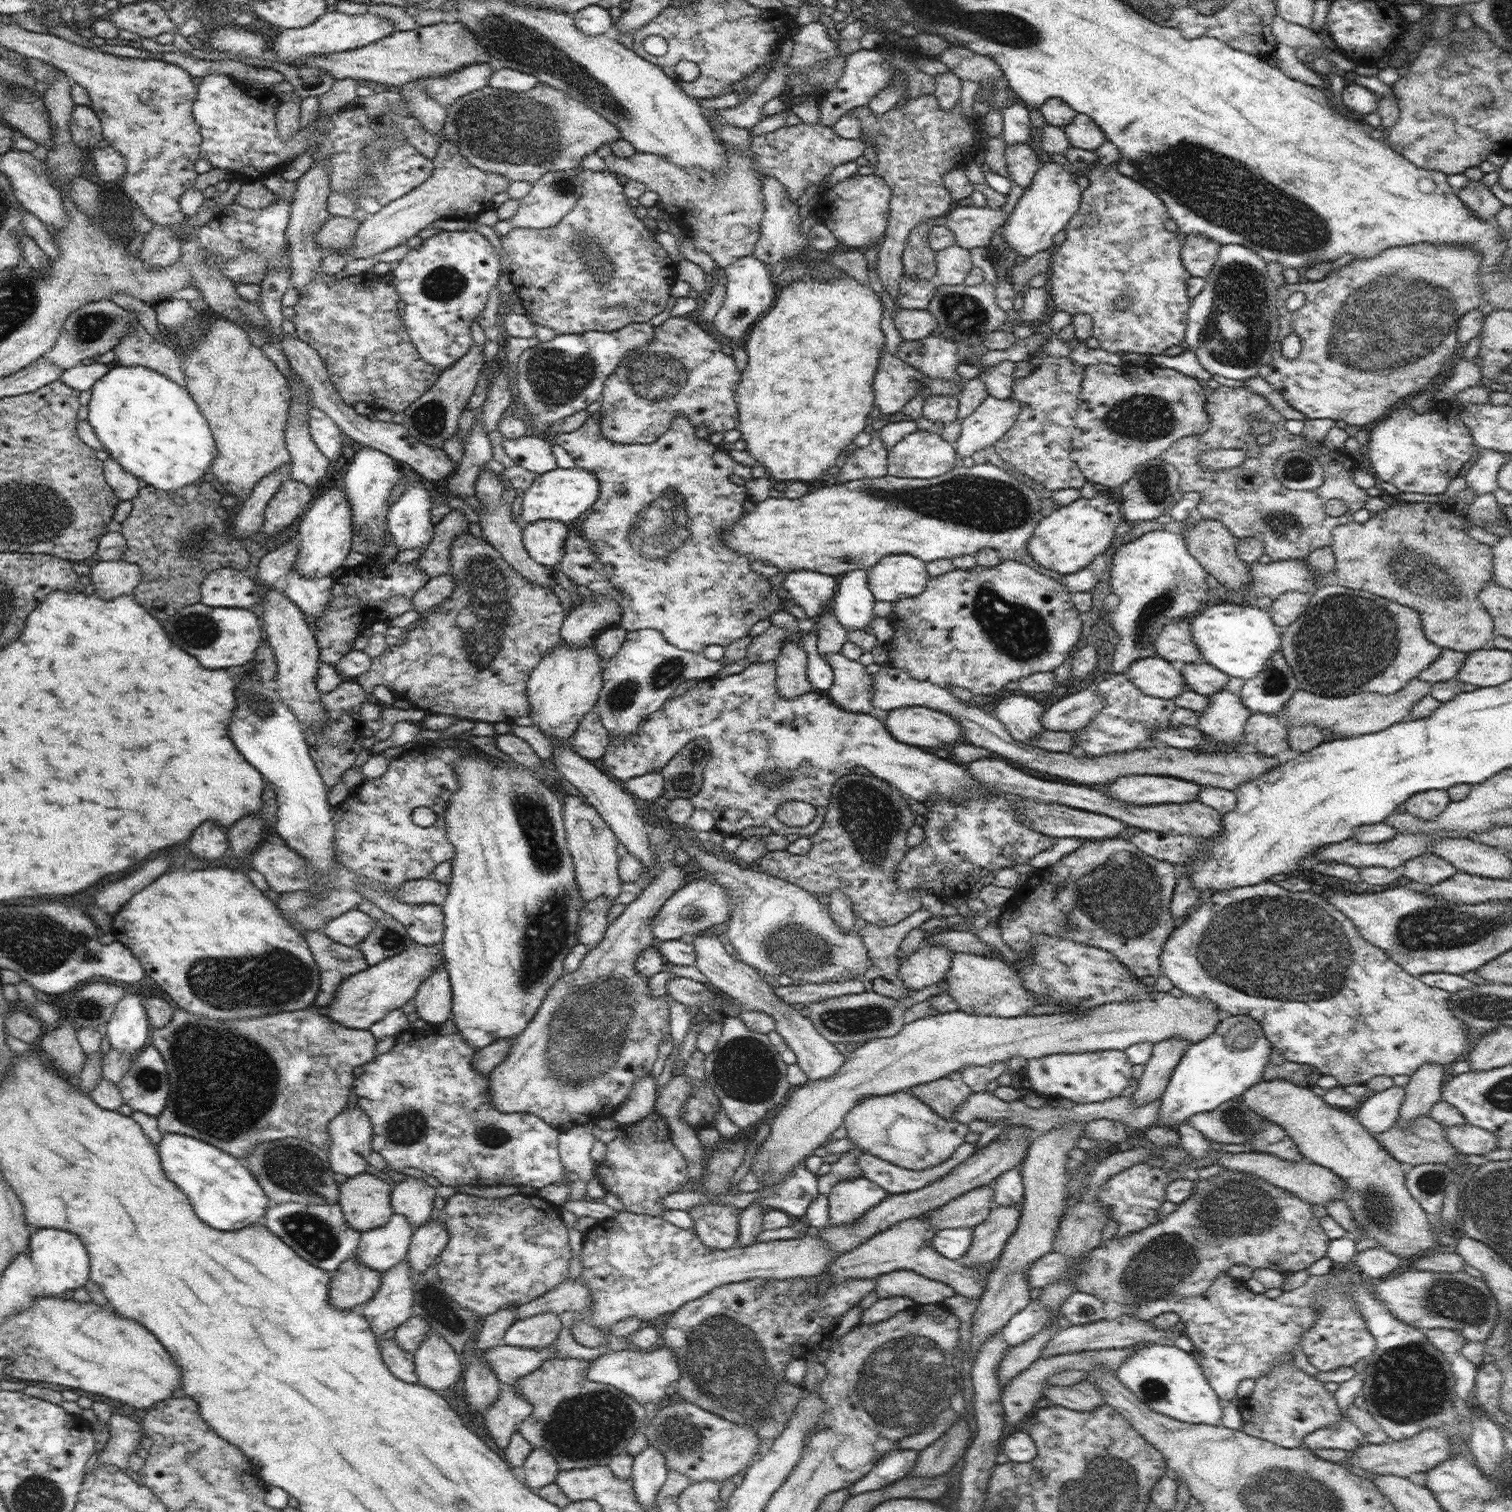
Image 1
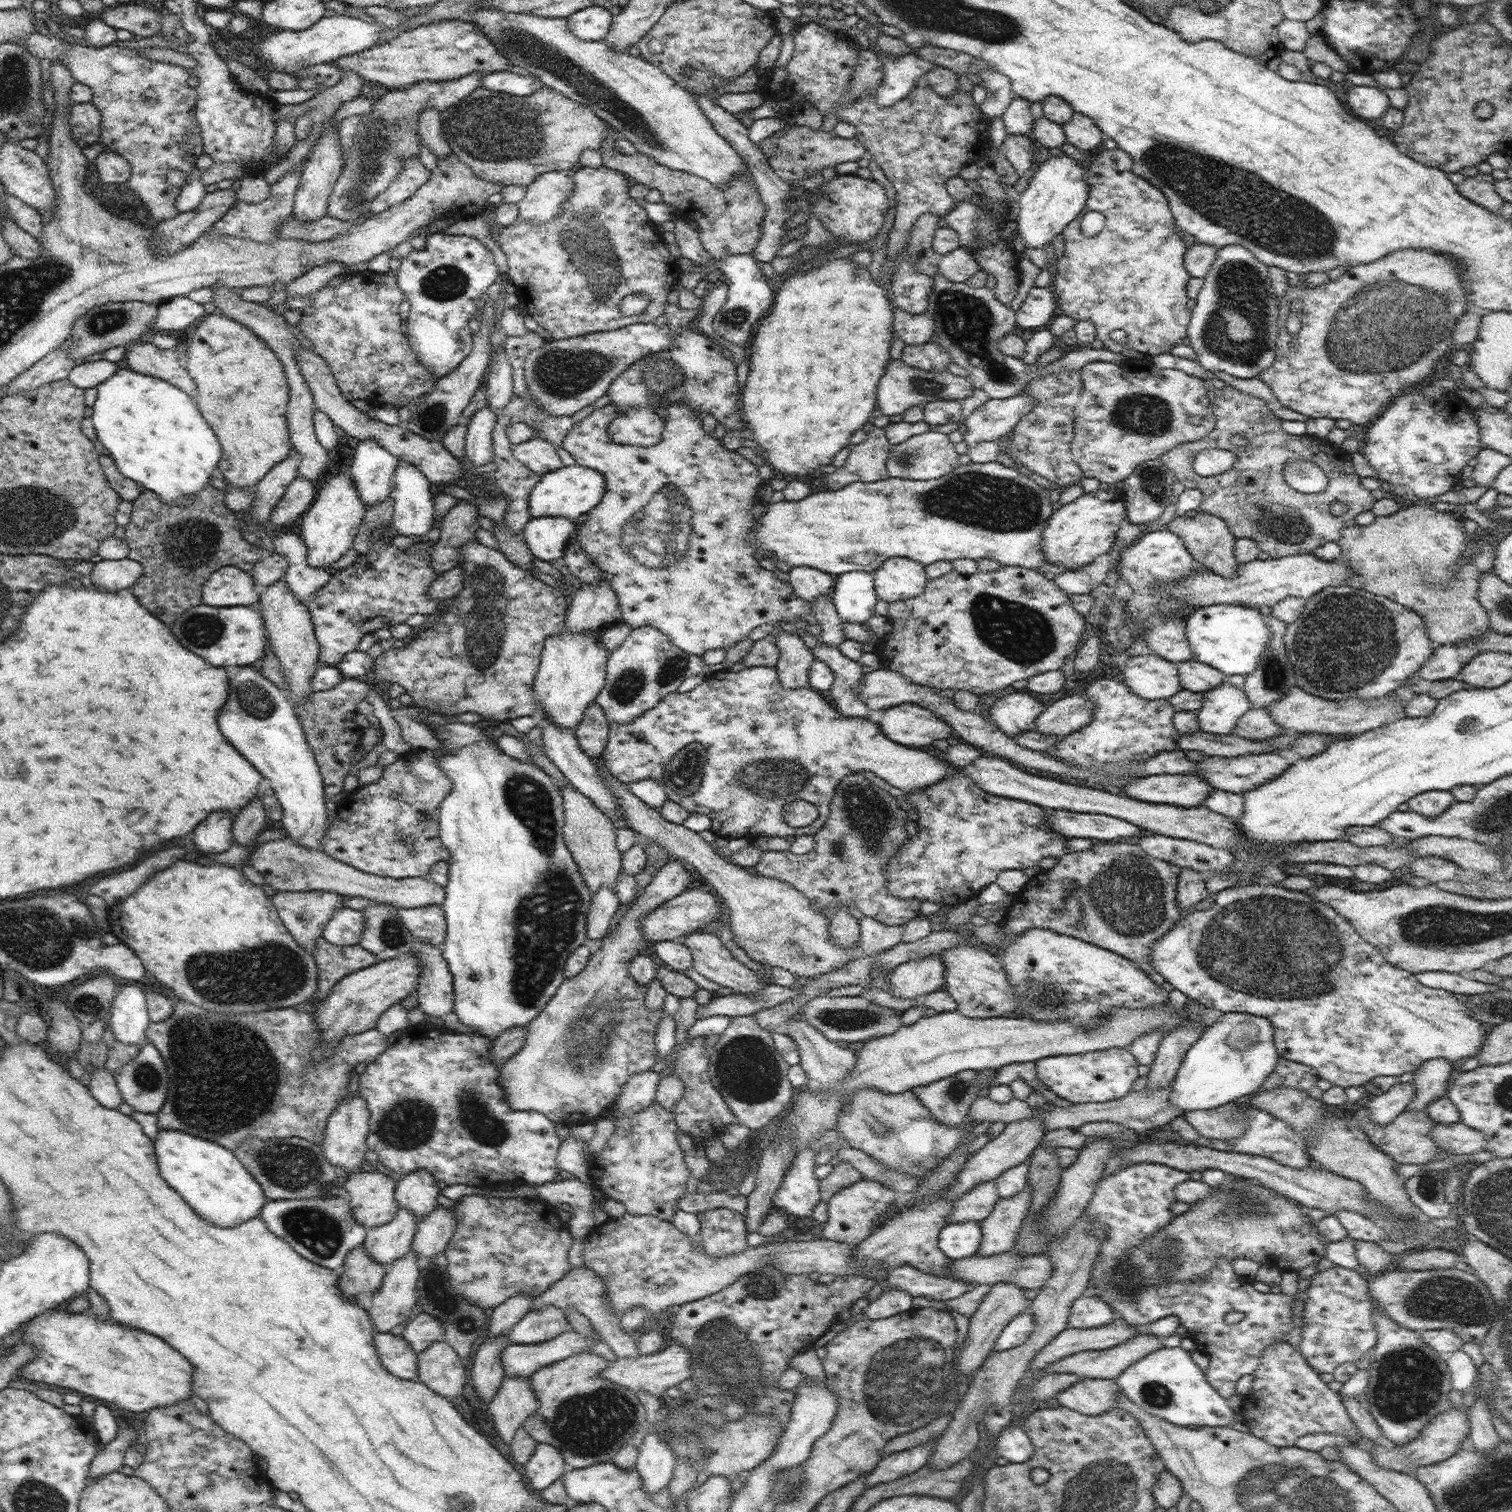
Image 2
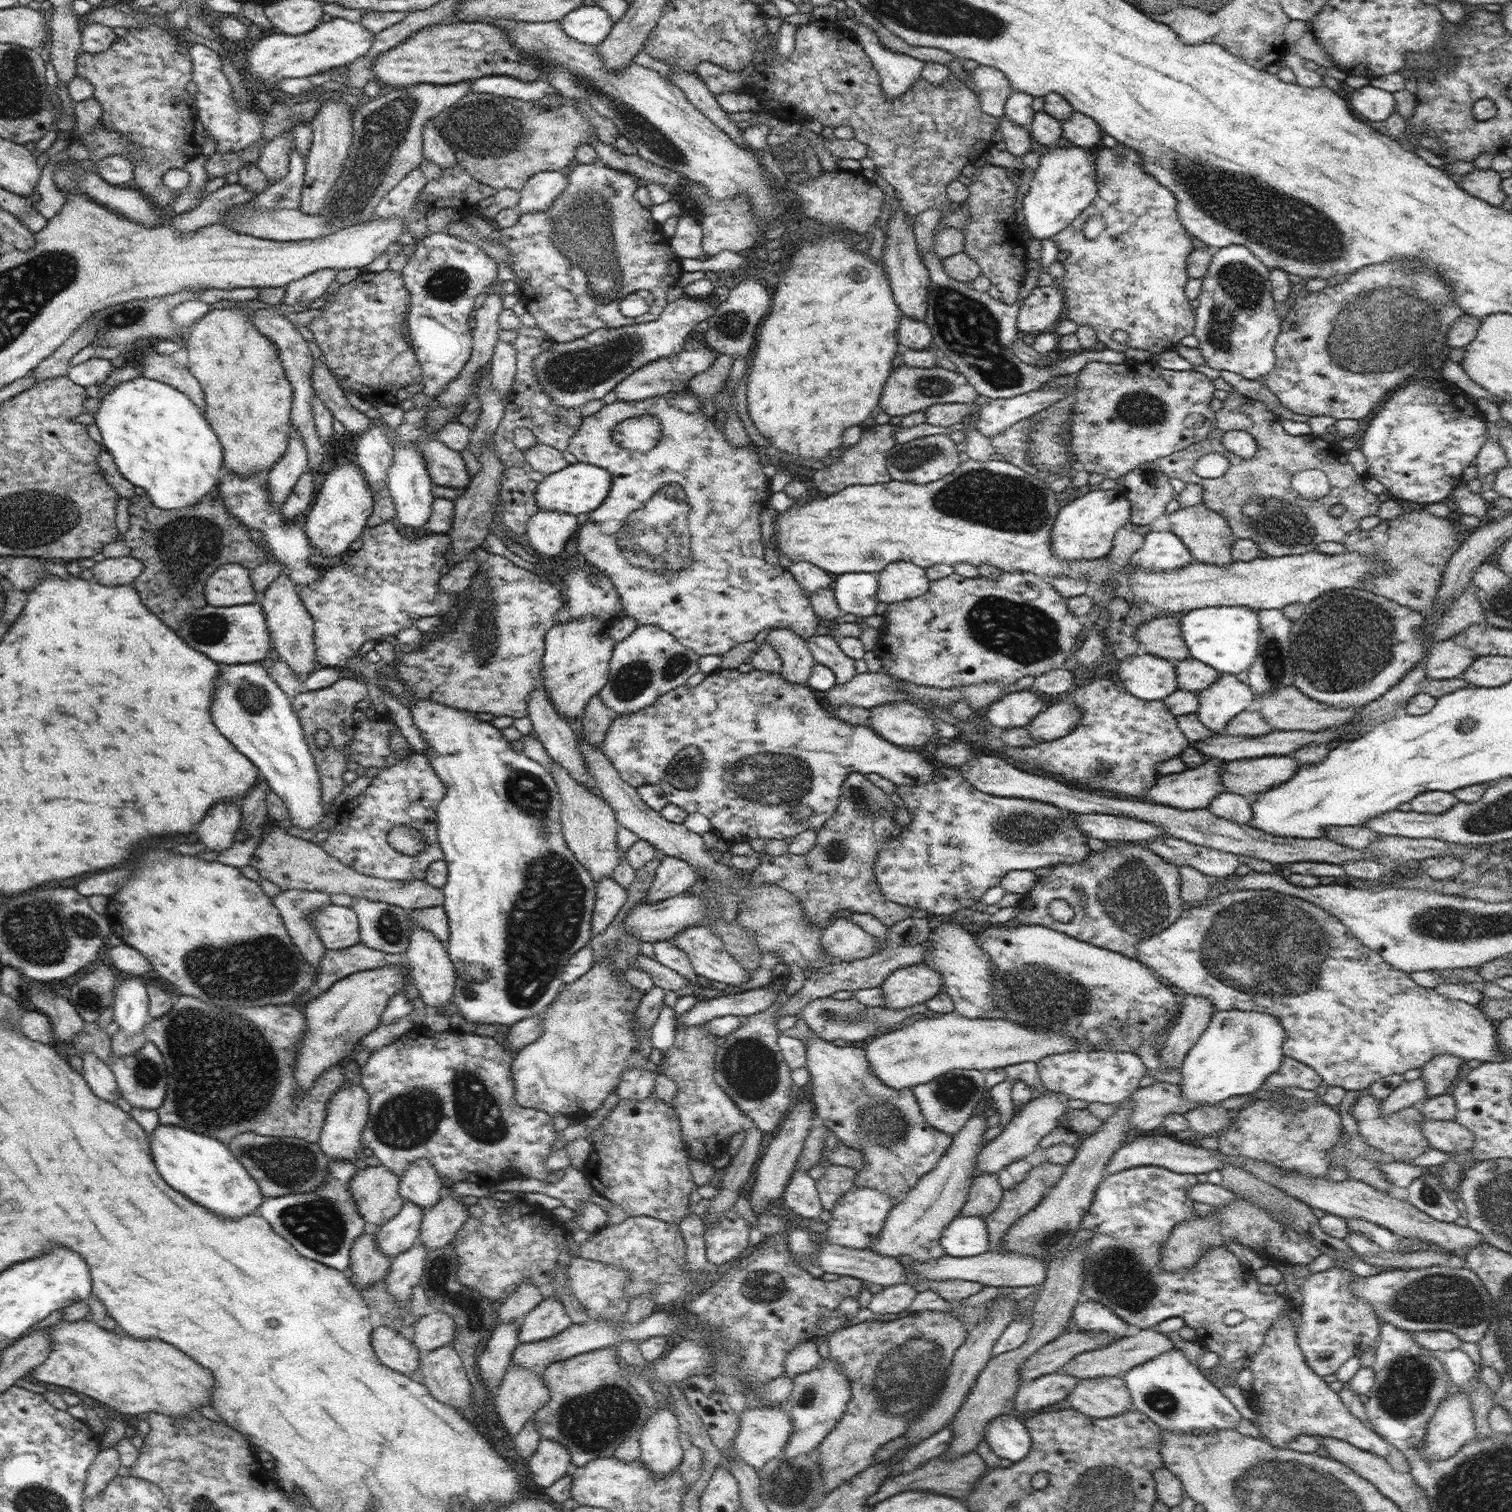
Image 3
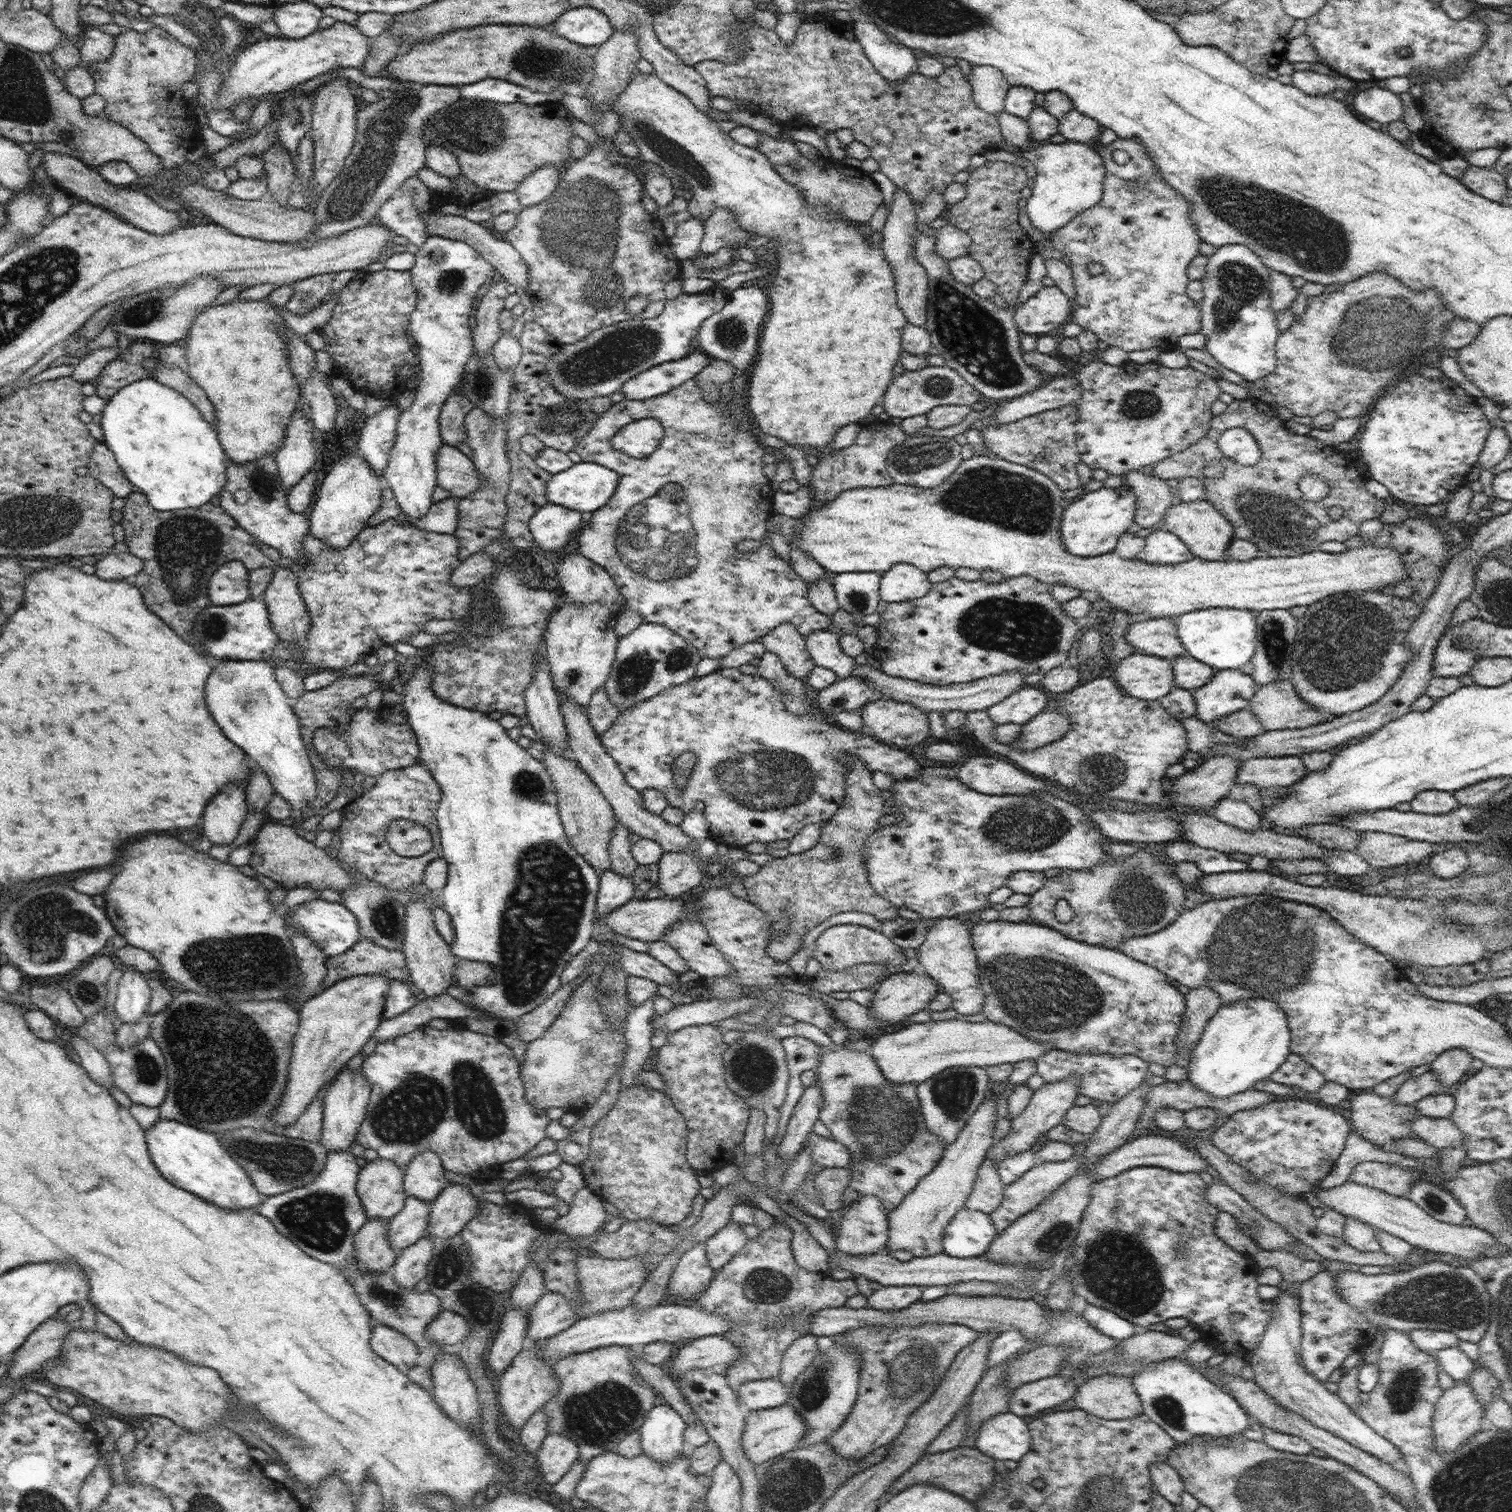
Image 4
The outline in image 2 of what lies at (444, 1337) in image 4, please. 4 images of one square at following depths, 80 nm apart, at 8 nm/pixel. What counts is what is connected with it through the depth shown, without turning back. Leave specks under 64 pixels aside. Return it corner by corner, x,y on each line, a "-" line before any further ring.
421,1312
406,1325
401,1336
409,1342
409,1345
417,1353
422,1353
435,1340
444,1339
445,1326
439,1318

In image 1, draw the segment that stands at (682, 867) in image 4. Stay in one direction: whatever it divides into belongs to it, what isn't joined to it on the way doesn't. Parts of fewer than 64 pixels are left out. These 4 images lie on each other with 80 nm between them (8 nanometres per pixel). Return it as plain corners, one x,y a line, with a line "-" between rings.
674,863
644,884
643,894
625,906
622,914
611,920
604,939
588,950
578,970
562,974
534,1018
518,1037
514,1038
508,1056
489,1076
489,1088
494,1106
505,1113
528,1113
543,1118
560,1132
612,1117
619,1104
628,1096
632,1085
644,1075
651,1074
660,1053
660,1046
671,1037
669,994
652,998
648,977
636,971
636,960
642,952
656,943
652,922
668,899
682,888
689,877

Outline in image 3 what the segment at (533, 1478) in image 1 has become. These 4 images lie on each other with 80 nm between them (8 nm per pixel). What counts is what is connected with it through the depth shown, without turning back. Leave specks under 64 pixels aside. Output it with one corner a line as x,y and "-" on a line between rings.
541,1440
538,1449
529,1458
529,1471
538,1486
548,1488
572,1470
570,1454
560,1442

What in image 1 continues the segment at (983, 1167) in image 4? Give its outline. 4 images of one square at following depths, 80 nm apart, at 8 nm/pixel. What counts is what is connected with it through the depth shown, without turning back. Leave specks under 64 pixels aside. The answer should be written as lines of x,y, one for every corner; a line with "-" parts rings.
992,1185
969,1190
948,1204
930,1211
929,1221
938,1231
948,1227
972,1229
991,1213
994,1193
995,1189

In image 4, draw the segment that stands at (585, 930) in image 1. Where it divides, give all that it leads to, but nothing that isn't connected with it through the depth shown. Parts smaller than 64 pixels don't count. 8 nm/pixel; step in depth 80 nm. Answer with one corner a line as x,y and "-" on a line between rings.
611,868
604,871
599,882
595,918
604,920
616,908
624,907
634,897
634,891
635,882
631,876
621,875

